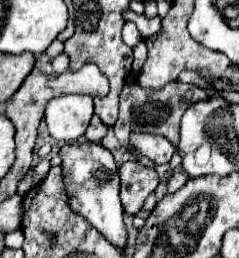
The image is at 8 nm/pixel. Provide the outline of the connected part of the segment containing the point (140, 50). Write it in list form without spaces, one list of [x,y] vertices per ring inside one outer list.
[[[144,41],[138,43],[133,48],[134,60],[132,63],[132,70],[139,73],[147,59],[147,46]]]

